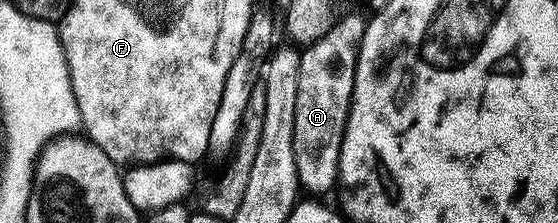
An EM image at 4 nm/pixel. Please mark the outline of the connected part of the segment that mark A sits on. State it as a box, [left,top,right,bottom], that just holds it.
[293,17,367,196]

